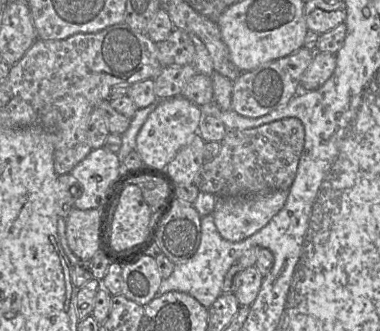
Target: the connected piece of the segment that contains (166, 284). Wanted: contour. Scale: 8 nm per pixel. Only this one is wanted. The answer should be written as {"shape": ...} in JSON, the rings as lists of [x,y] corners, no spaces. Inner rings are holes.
{"shape":[[[212,214],[201,217],[200,243],[196,252],[186,261],[175,263],[172,274],[162,279],[157,295],[169,291],[181,291],[190,294],[204,307],[209,308],[222,293],[224,278],[230,267],[249,248],[248,244],[230,245],[219,234]]]}

